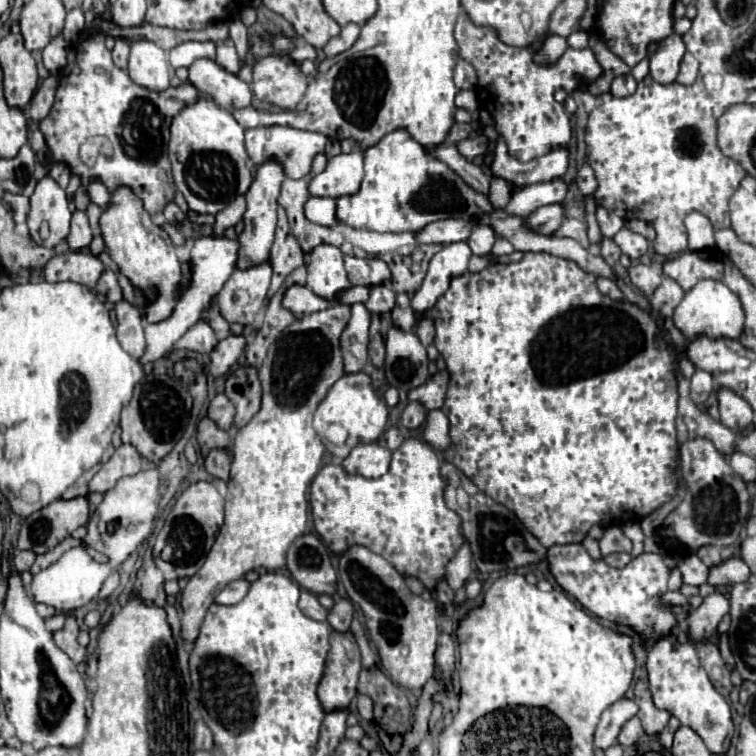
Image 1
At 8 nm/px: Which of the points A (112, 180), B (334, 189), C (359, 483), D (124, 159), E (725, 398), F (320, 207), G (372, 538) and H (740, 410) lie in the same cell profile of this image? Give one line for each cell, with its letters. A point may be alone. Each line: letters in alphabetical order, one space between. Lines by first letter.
A D
B
C G
E H
F

